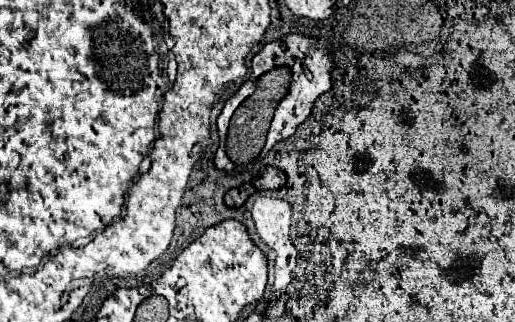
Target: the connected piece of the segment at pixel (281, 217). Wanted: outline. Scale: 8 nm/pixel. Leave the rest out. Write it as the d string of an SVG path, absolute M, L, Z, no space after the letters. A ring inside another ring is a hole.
M259 195L253 207L253 219L255 219L255 227L261 239L277 253L275 279L283 279L283 287L287 287L291 281L291 273L297 265L297 257L299 257L297 247L289 237L291 205L283 197L279 201L279 197Z

